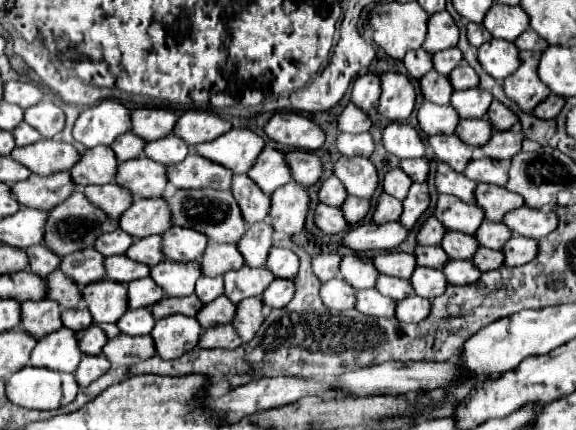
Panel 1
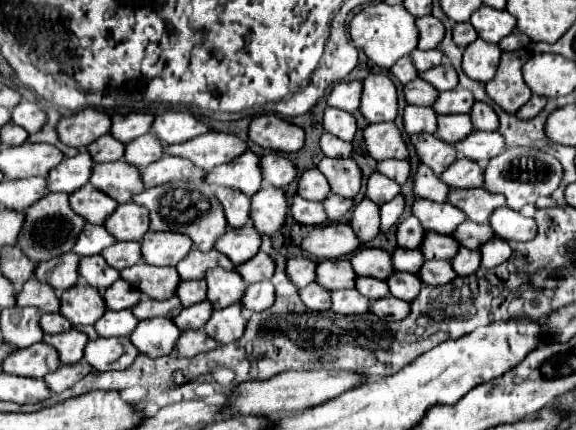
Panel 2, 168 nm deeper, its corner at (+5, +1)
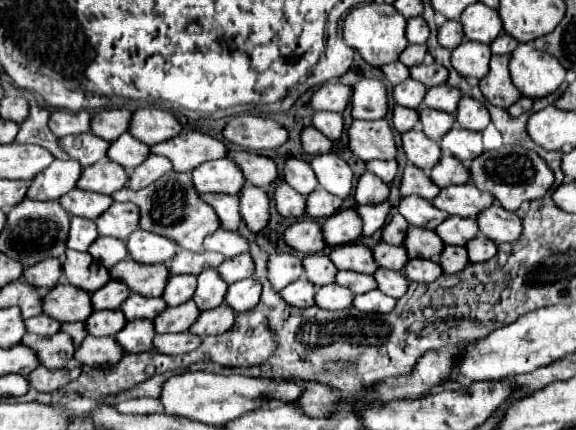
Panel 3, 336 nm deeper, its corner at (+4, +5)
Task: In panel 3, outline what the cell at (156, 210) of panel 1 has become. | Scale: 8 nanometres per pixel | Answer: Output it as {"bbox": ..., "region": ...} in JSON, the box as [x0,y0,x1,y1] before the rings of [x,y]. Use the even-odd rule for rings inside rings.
{"bbox":[98,203,138,241],"region":[[[112,203],[98,219],[98,235],[110,235],[116,239],[126,241],[132,231],[138,229],[138,207],[134,203]]]}

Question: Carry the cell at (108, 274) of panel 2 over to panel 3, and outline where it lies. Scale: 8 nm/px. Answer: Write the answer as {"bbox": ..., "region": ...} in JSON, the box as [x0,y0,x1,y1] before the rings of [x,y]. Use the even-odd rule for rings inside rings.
{"bbox":[62,249,110,293],"region":[[[74,249],[66,251],[66,259],[62,261],[62,273],[70,285],[80,287],[88,293],[104,287],[110,281],[106,267],[96,263],[90,253],[80,253]]]}

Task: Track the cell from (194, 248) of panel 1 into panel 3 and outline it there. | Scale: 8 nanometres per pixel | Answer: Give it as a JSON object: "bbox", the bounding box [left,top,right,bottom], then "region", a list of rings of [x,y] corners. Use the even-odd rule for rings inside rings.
{"bbox":[128,231,176,265],"region":[[[134,231],[128,241],[128,255],[144,265],[154,265],[154,263],[166,263],[174,257],[176,253],[176,243],[172,243],[170,239],[164,239],[162,235],[154,235],[148,231]]]}

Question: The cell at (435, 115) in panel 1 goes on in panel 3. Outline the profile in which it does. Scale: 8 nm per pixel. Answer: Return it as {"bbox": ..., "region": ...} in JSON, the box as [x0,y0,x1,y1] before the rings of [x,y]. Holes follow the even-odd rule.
{"bbox":[392,105,420,133],"region":[[[396,105],[394,111],[392,111],[392,123],[394,123],[394,129],[396,129],[398,133],[410,131],[410,129],[418,127],[418,123],[420,123],[418,111],[416,111],[416,109],[408,109],[408,107]]]}

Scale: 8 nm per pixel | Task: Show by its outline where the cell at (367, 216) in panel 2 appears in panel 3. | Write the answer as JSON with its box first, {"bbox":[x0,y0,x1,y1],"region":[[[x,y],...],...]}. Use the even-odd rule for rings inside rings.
{"bbox":[320,207,362,247],"region":[[[354,207],[330,215],[330,219],[324,219],[320,227],[322,227],[322,237],[330,247],[354,243],[362,237],[362,221]]]}

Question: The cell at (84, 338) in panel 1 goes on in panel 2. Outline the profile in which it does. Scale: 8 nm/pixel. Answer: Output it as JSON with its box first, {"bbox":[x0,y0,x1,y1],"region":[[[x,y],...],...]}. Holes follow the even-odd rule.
{"bbox":[43,329,89,363],"region":[[[71,329],[61,335],[45,335],[43,341],[53,345],[59,351],[61,363],[77,363],[83,359],[83,349],[85,349],[89,337],[77,329]]]}

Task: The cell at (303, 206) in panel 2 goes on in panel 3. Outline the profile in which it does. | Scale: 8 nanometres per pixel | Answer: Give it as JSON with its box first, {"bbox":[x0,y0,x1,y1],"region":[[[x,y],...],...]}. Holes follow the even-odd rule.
{"bbox":[274,181,306,217],"region":[[[280,181],[276,191],[274,191],[274,203],[276,209],[282,217],[306,217],[304,209],[306,209],[306,199],[296,193],[292,187],[288,187],[288,183]]]}

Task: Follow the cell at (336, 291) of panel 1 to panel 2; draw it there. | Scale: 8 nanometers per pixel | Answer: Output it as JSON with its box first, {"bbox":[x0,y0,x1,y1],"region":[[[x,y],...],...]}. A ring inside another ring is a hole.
{"bbox":[301,281,331,311],"region":[[[313,281],[305,289],[301,289],[303,303],[315,311],[329,309],[329,295],[331,295],[331,291],[325,291],[325,287],[321,287],[321,283],[317,283],[317,281]]]}

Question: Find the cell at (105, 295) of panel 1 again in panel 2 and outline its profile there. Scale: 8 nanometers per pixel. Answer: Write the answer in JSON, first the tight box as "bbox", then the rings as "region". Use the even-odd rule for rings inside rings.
{"bbox":[61,283,105,325],"region":[[[77,283],[61,295],[61,315],[65,315],[73,325],[95,325],[101,315],[105,315],[103,295],[97,287],[85,287]]]}

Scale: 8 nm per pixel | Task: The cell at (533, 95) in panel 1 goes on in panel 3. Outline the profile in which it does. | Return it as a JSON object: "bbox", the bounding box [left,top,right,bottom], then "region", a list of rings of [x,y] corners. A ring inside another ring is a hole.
{"bbox":[480,55,522,109],"region":[[[494,55],[490,61],[490,71],[480,79],[480,91],[488,99],[488,103],[508,109],[522,95],[510,81],[508,73],[508,57],[510,55]]]}

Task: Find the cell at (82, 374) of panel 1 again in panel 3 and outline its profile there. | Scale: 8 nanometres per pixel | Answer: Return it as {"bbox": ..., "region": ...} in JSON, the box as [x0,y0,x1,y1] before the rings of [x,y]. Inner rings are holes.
{"bbox":[28,367,80,393],"region":[[[36,367],[30,375],[28,375],[28,381],[30,381],[30,387],[34,387],[36,391],[46,391],[46,393],[54,393],[58,391],[60,387],[68,385],[70,381],[74,381],[78,375],[80,375],[80,367],[74,367],[74,369],[62,369],[62,371],[50,371],[46,367]]]}

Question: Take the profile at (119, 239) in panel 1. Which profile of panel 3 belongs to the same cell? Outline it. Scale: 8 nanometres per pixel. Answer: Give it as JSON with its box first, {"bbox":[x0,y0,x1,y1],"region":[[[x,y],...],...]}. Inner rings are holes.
{"bbox":[68,217,98,251],"region":[[[72,217],[70,219],[70,235],[68,235],[68,247],[76,251],[86,251],[94,239],[98,237],[96,223],[90,219],[82,217]]]}

